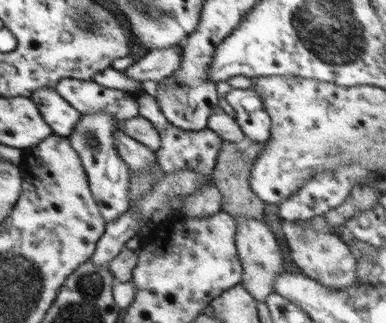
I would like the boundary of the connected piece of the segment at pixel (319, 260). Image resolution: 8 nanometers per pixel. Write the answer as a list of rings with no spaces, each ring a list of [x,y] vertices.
[[[285,220],[282,222],[283,233],[285,233],[287,245],[291,251],[291,257],[303,275],[309,276],[316,282],[331,289],[349,288],[356,283],[356,259],[349,245],[345,244],[339,236],[333,232],[317,232],[313,228],[307,228],[303,224],[309,220]]]

